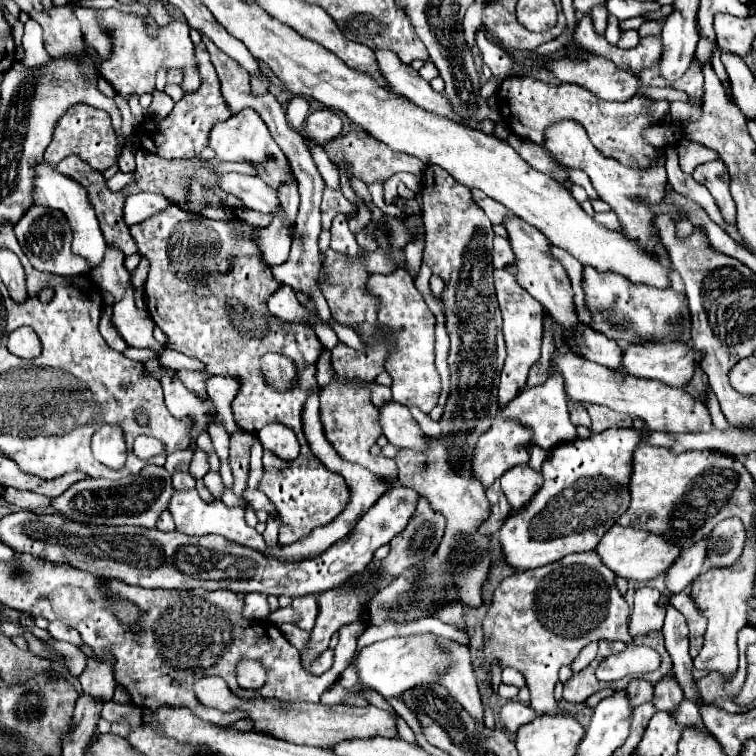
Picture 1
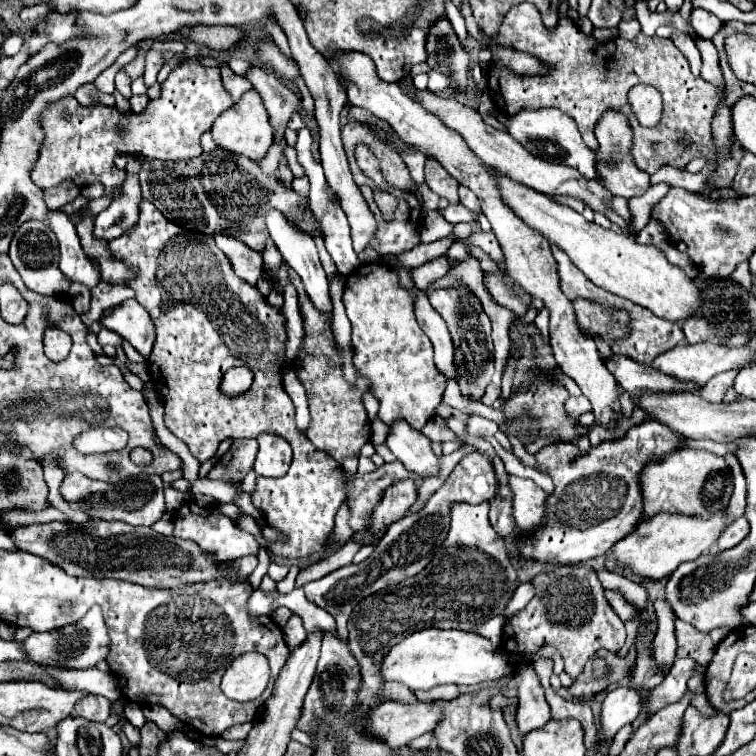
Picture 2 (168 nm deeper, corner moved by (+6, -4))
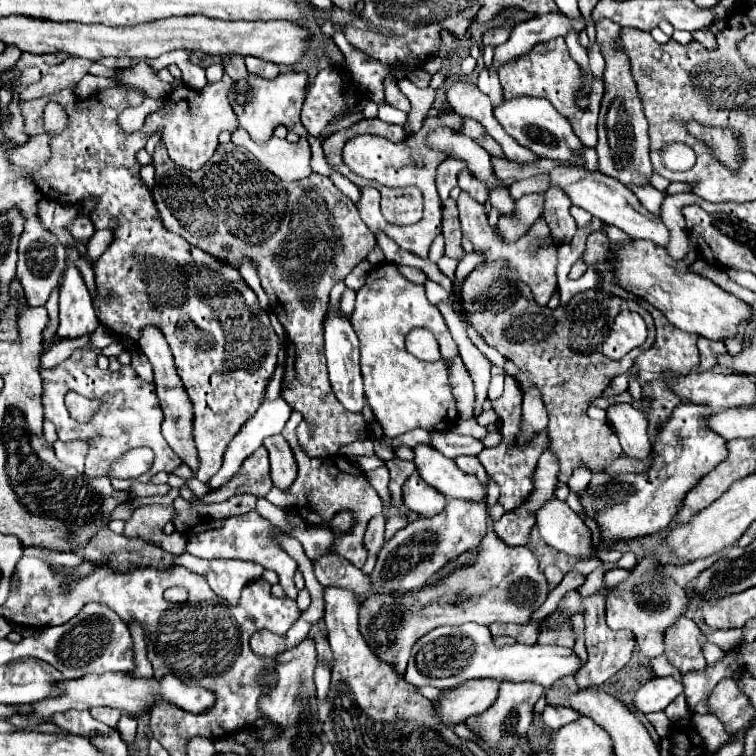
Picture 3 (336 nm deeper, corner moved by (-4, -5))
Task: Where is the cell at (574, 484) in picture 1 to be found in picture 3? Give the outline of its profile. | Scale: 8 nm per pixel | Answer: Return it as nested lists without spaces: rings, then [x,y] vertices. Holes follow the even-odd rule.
[[[702,404],[676,406],[670,420],[656,436],[654,462],[648,472],[638,476],[594,472],[592,484],[580,500],[586,514],[600,524],[606,544],[664,530],[678,514],[678,508],[682,508],[686,492],[694,488],[698,478],[726,460],[726,440],[706,424],[710,414],[714,414],[714,410]]]

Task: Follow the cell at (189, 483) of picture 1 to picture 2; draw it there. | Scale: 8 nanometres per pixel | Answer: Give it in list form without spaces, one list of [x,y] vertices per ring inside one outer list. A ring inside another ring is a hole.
[[[166,487],[164,495],[166,495],[166,509],[168,511],[176,511],[184,503],[184,493],[176,491],[174,487]]]

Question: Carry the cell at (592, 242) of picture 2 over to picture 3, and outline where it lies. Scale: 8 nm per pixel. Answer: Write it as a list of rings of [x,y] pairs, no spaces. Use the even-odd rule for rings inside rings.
[[[632,240],[624,248],[612,246],[612,250],[616,256],[618,284],[662,310],[664,316],[684,332],[694,332],[708,340],[726,340],[736,336],[738,326],[742,322],[750,322],[754,314],[746,302],[688,270],[688,266],[696,260],[694,252],[690,252],[686,260],[676,262],[666,250],[648,240]]]

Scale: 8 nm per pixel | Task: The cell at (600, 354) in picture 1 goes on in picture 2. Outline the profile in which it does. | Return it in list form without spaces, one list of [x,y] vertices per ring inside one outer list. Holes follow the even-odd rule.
[[[610,355],[604,363],[608,371],[614,375],[616,383],[628,393],[638,393],[638,391],[668,391],[670,393],[670,391],[696,389],[694,383],[680,383],[678,379],[672,379],[670,375],[664,375],[632,359],[624,359],[622,355]]]

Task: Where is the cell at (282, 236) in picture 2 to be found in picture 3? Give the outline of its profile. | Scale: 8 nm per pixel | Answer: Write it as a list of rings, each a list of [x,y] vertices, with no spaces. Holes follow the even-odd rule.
[[[340,310],[330,316],[326,322],[326,360],[328,360],[328,374],[334,396],[342,402],[342,406],[350,412],[364,410],[364,388],[362,388],[362,374],[360,374],[360,352],[358,352],[358,338],[348,320],[340,316]]]

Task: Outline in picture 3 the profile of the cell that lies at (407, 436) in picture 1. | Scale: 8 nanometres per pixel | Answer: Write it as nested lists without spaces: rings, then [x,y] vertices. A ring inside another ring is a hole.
[[[420,444],[414,448],[416,454],[416,468],[418,474],[442,492],[448,500],[468,500],[468,502],[486,502],[486,492],[482,482],[462,472],[454,460],[438,454],[438,450],[430,448],[428,444]]]

